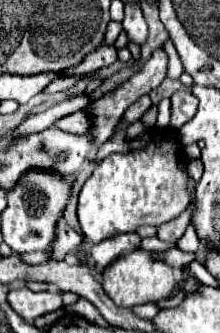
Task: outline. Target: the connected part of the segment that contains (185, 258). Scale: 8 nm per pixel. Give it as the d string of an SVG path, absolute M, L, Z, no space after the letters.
M170 248L162 254L162 258L166 260L166 264L170 264L174 270L180 270L184 264L192 262L194 260L194 254L192 252L182 252L180 248Z

